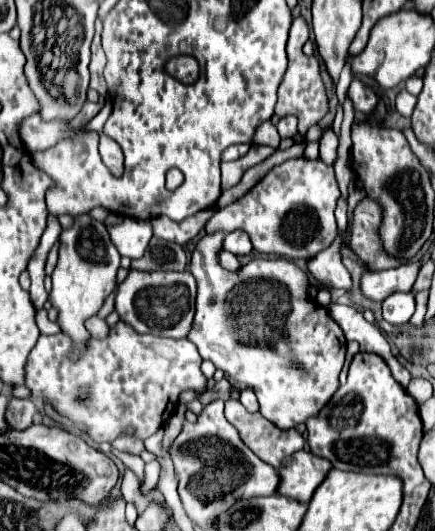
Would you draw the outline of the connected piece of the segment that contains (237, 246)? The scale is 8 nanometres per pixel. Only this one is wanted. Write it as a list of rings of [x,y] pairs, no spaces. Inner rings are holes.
[[[232,231],[224,239],[224,249],[234,255],[248,255],[252,251],[252,243],[244,231]]]

